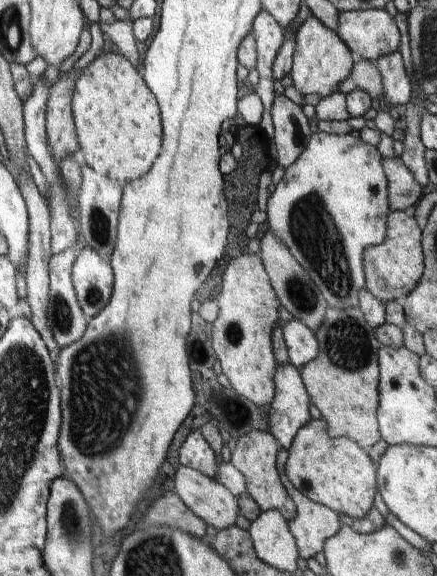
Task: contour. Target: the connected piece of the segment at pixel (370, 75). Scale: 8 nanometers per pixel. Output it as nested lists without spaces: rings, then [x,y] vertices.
[[[356,61],[352,65],[352,73],[348,79],[344,79],[338,85],[340,93],[352,93],[352,91],[364,91],[378,107],[384,107],[384,85],[382,85],[382,75],[370,61]]]

